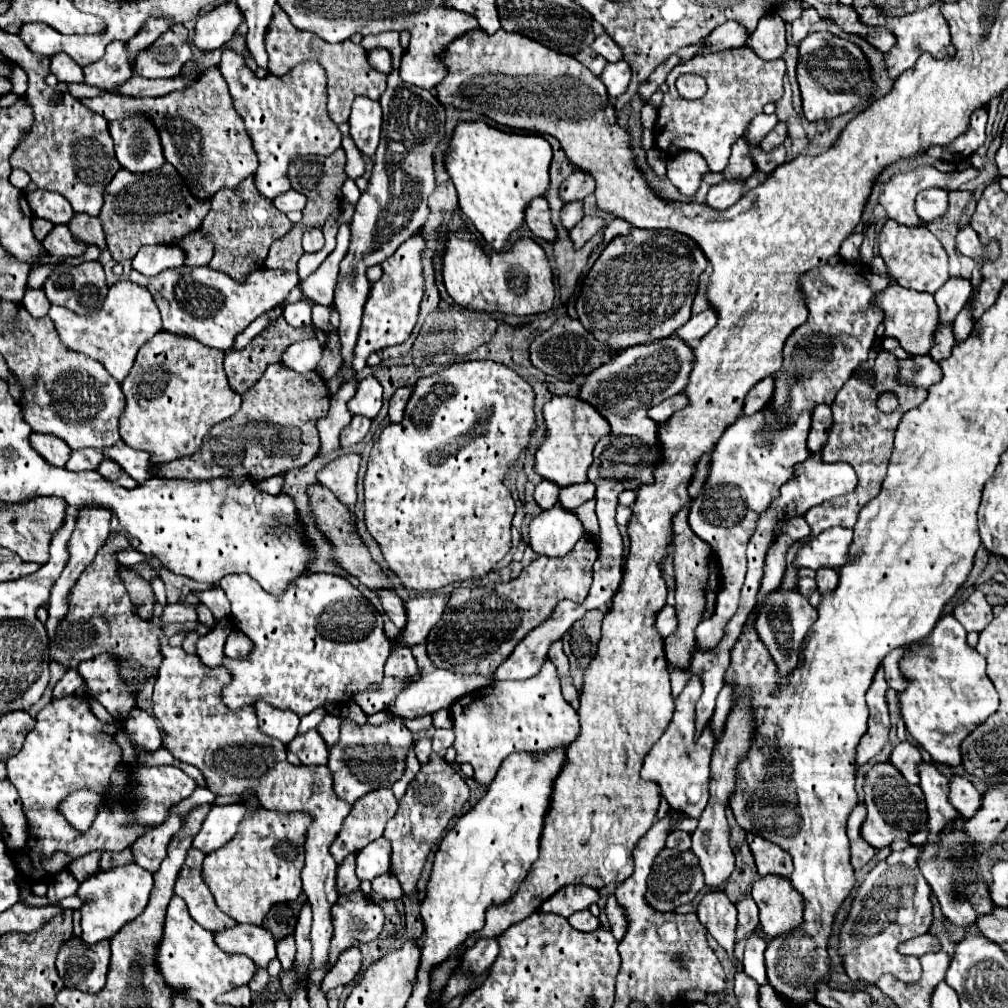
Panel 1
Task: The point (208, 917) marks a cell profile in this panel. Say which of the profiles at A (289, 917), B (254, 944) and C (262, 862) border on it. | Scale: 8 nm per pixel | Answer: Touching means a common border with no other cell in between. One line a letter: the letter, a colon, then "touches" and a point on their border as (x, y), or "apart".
A: apart
B: touches (227, 929)
C: touches (213, 894)

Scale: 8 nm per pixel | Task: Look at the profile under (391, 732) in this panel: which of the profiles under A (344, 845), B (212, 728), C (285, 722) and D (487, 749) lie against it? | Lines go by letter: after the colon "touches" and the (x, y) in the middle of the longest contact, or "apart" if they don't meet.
A: touches (370, 792)
B: touches (333, 789)
C: apart
D: apart

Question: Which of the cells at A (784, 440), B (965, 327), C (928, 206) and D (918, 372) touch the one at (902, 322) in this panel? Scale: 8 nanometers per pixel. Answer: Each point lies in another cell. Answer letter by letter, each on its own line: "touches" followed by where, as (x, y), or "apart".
A: touches (879, 305)
B: apart
C: apart
D: touches (919, 354)

